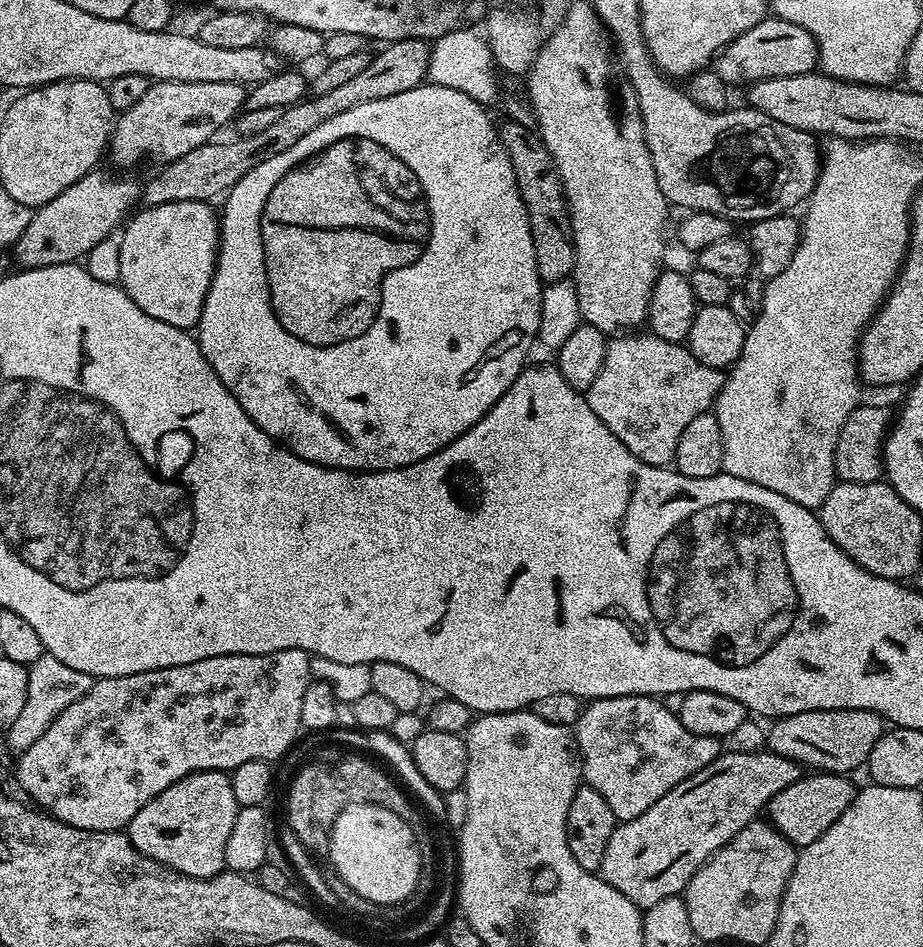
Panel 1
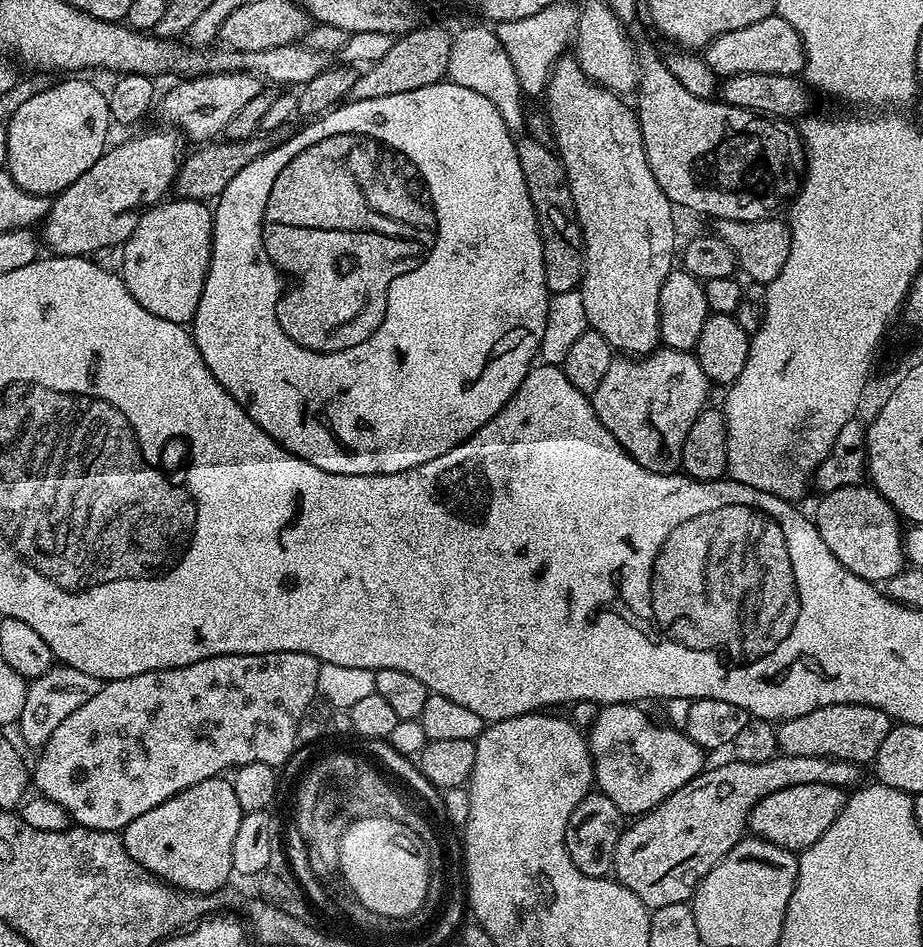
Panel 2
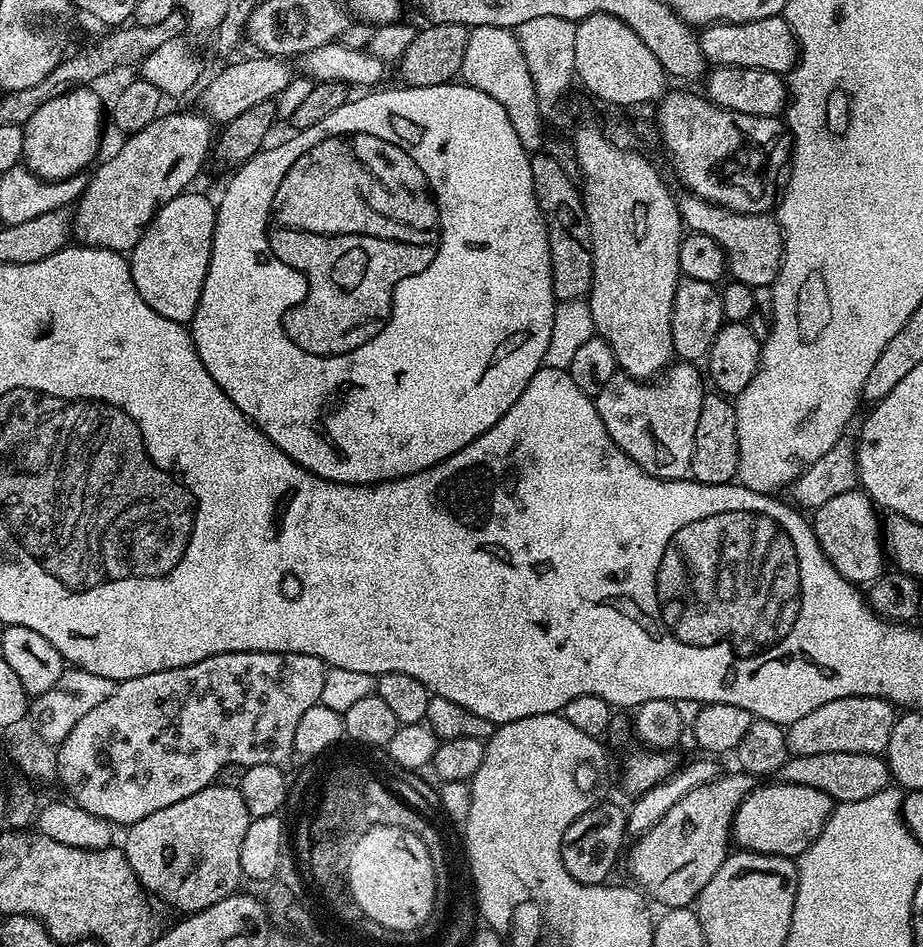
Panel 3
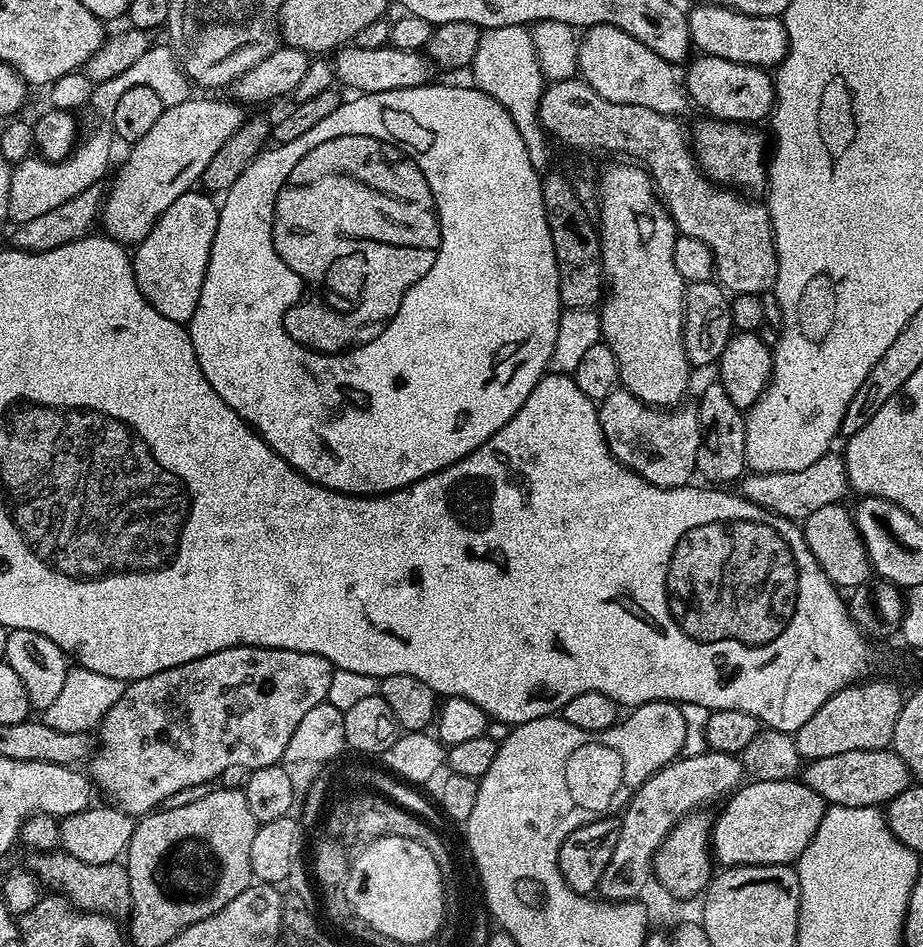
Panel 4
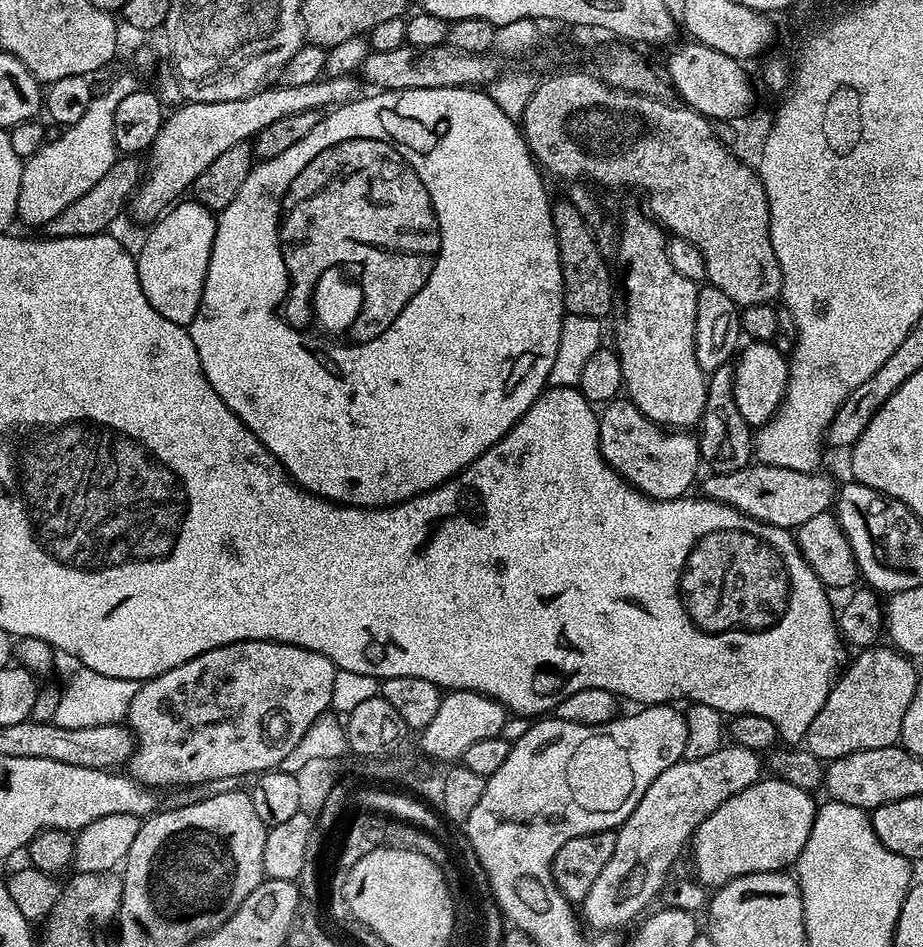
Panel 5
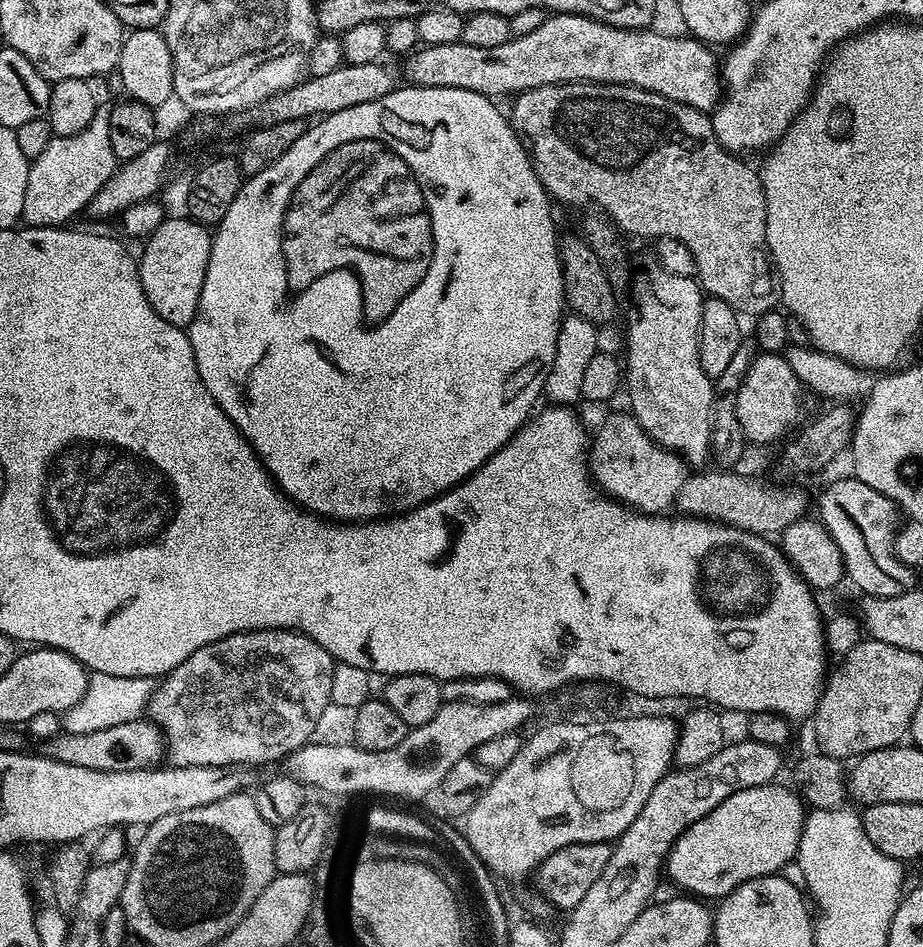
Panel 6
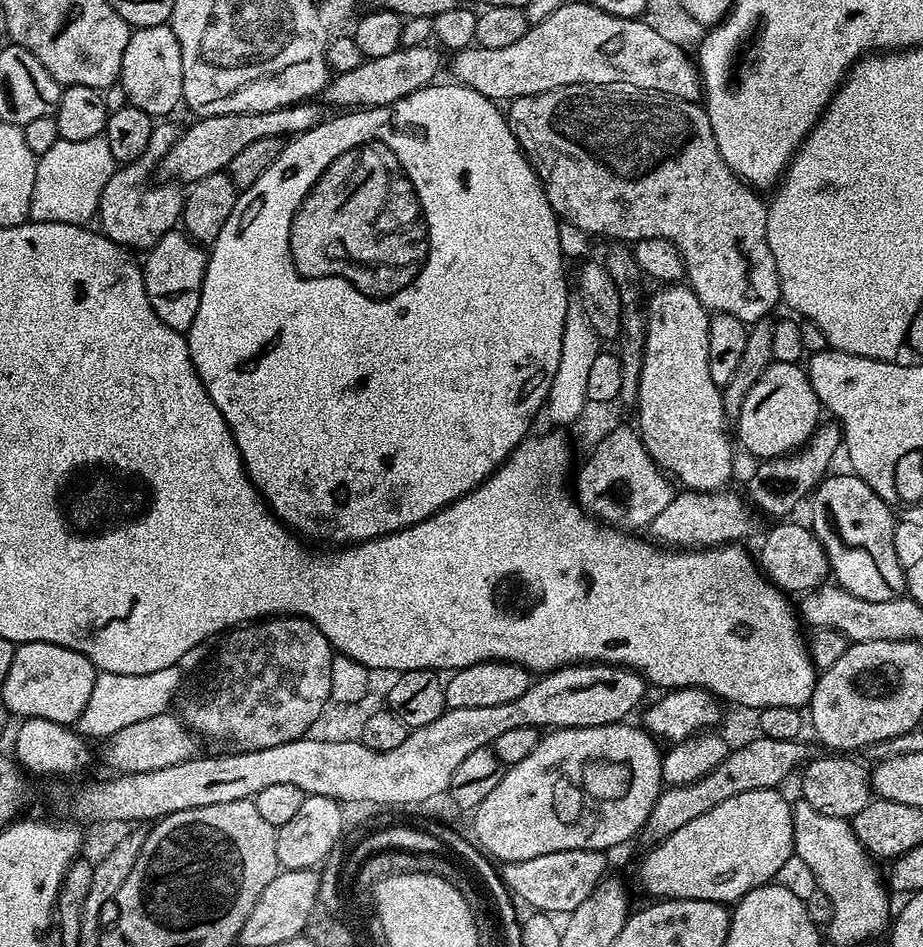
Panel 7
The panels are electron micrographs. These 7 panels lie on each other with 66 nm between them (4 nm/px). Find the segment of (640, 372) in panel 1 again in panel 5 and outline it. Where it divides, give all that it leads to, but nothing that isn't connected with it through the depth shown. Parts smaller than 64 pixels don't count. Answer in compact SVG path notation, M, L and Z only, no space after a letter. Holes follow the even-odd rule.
M627 398L603 405L599 413L600 452L611 466L637 492L654 500L676 500L689 495L692 483L701 475L699 439L688 430L669 430L647 420Z

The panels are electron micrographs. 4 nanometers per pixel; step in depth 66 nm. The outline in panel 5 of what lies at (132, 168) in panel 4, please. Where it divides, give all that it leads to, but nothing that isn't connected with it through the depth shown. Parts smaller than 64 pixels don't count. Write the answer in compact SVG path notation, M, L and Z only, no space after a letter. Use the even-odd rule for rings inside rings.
M350 75L321 78L306 82L306 86L290 86L282 82L278 88L261 87L230 102L181 103L177 112L167 113L163 126L158 130L158 138L154 138L147 153L146 171L130 201L130 216L132 212L138 223L151 225L191 189L198 174L202 174L218 154L226 154L226 150L235 144L251 141L256 133L270 126L270 122L278 122L278 118L349 103L355 97L352 95L356 92L356 80L355 75Z

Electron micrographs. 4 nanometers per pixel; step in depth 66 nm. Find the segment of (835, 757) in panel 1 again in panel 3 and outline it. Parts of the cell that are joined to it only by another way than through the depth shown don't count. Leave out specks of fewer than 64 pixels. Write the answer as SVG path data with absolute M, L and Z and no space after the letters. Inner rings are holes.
M851 696L834 698L818 710L810 710L806 718L787 725L788 751L792 756L806 754L874 754L887 753L890 730L894 730L898 709L895 704L882 698Z

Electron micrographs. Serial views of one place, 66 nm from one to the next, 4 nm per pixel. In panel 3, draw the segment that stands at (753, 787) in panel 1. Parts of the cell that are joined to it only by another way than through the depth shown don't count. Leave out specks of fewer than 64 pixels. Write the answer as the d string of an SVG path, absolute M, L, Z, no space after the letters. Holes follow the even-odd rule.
M806 754L805 756L792 756L778 773L781 781L789 784L801 784L802 786L814 786L814 790L822 790L830 794L833 801L845 804L846 802L862 802L862 798L870 798L872 794L878 794L890 784L888 761L883 755L874 754ZM733 771L729 776L717 775L709 784L690 790L690 794L680 798L650 831L633 843L636 845L628 868L637 880L635 883L653 901L661 900L665 909L689 907L730 854L728 844L732 840L736 811L754 787L751 775Z

